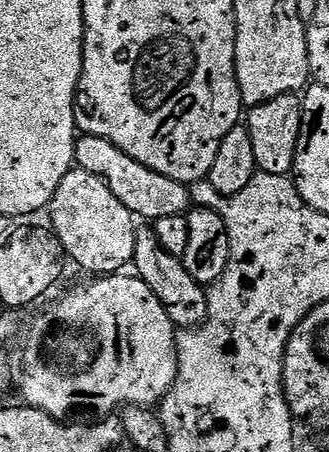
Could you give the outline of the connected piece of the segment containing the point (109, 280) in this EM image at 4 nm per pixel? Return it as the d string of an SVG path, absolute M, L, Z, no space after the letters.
M106 274L101 278L94 278L91 284L82 284L71 292L66 292L55 304L50 304L30 324L30 333L26 336L26 349L22 352L22 373L16 376L16 392L23 396L25 407L35 408L44 414L48 414L53 420L74 422L79 418L86 418L91 412L91 417L106 418L117 413L127 405L157 405L166 396L174 380L178 376L178 346L176 343L176 329L172 318L168 318L168 310L160 306L160 298L148 290L148 286L137 274Z

